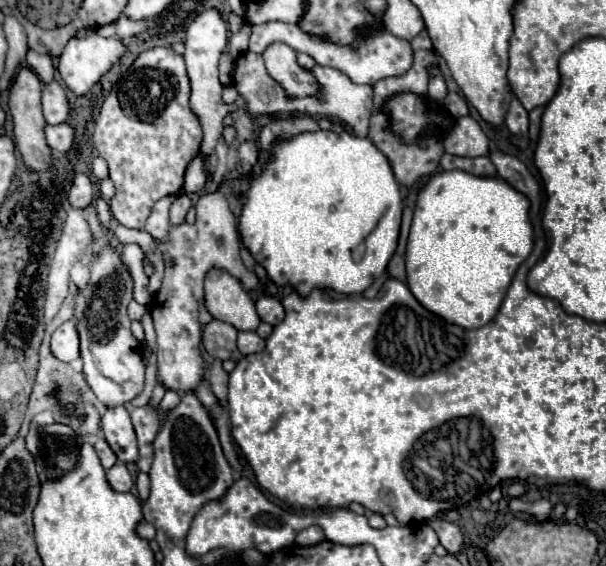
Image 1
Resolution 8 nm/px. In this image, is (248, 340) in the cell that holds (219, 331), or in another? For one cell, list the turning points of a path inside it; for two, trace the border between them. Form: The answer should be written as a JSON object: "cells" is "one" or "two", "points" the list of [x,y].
{"cells":"two","points":[[238,332],[236,344],[242,356]]}

